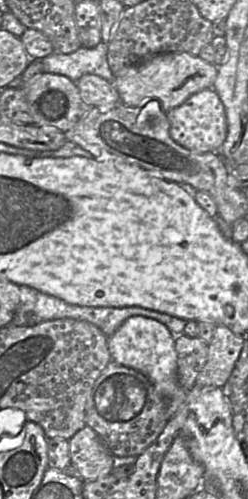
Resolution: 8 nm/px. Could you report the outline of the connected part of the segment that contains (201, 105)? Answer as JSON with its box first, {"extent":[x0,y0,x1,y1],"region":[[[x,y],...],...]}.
{"extent":[166,88,227,152],"region":[[[213,88],[192,94],[182,104],[166,112],[170,136],[183,147],[194,152],[217,152],[227,136],[225,107]]]}

